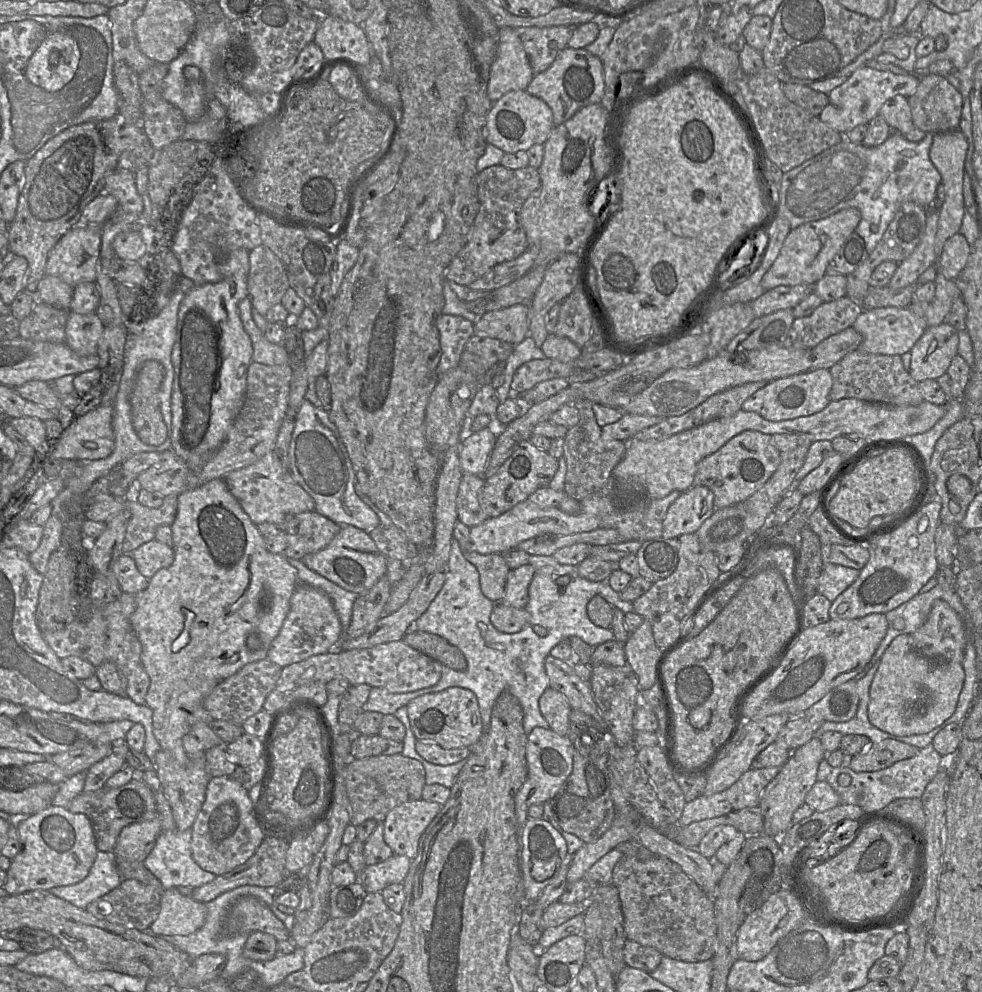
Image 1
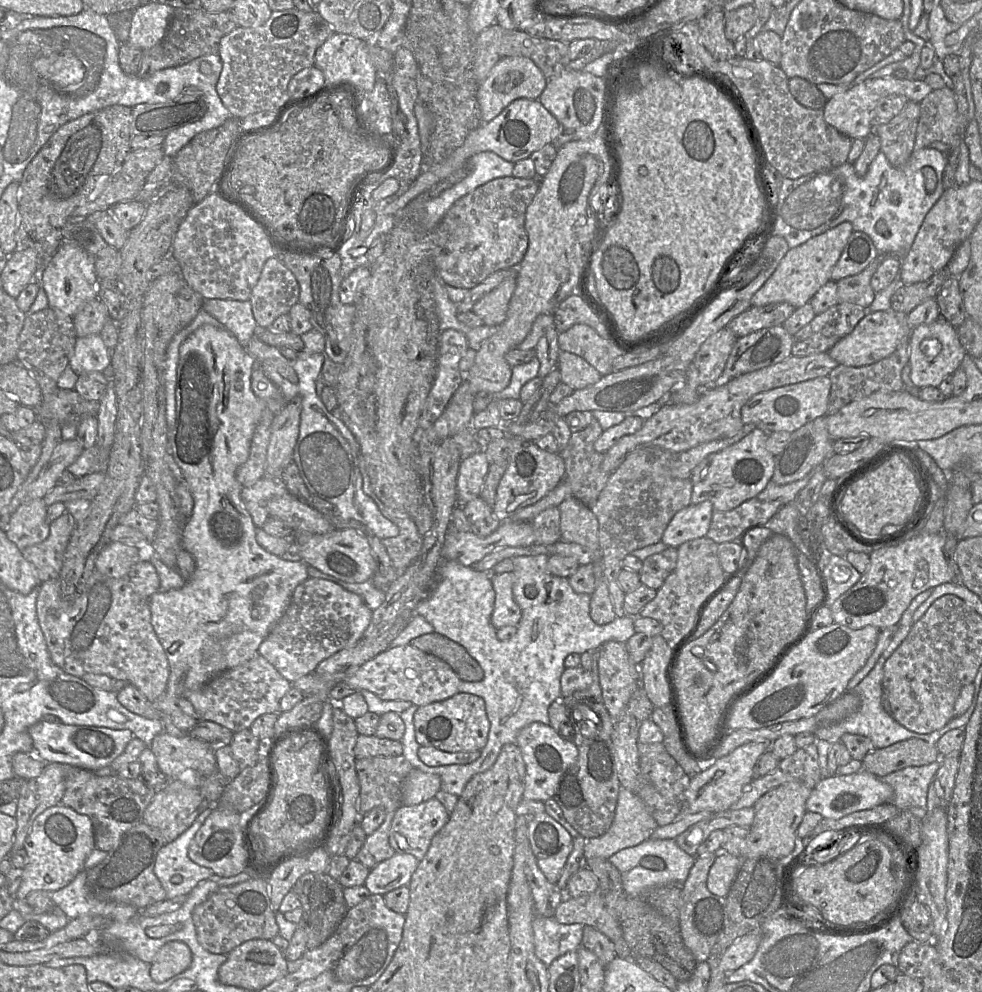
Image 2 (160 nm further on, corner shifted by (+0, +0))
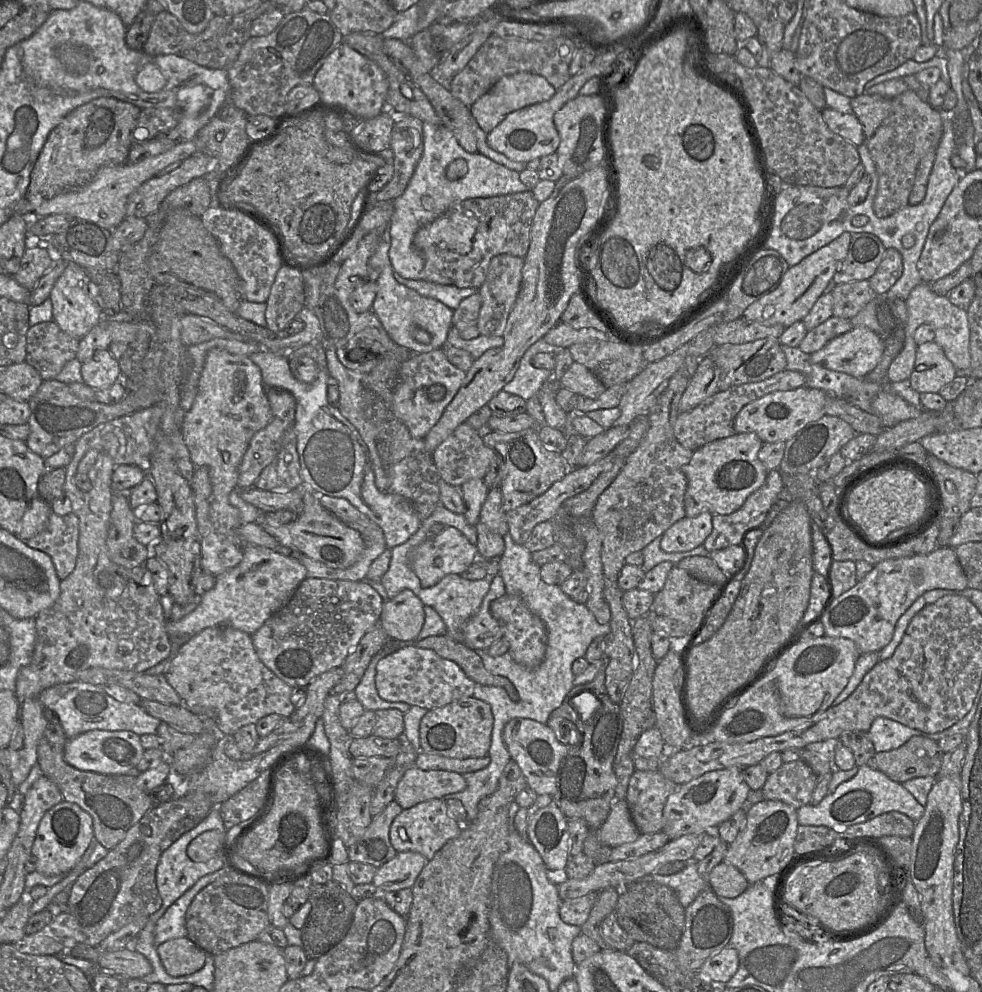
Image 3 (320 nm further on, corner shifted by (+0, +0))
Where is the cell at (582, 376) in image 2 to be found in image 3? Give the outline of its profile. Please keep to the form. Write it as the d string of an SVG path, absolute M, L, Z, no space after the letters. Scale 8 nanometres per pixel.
M574 361L560 380L561 386L585 398L597 399L605 390L604 384L586 366Z

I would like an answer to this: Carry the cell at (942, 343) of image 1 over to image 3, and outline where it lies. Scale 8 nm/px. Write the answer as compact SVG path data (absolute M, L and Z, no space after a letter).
M935 342L917 346L913 372L909 377L912 389L918 393L938 393L957 376L957 370Z

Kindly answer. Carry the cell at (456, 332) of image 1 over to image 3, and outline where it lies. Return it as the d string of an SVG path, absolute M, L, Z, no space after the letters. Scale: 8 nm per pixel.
M443 348L412 354L400 366L391 410L414 438L424 439L458 392L465 377L465 372L448 361Z

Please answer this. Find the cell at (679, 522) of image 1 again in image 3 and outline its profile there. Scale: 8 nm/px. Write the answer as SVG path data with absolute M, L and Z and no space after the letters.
M702 512L696 517L684 517L662 536L661 549L668 553L687 552L703 545L712 532L712 514Z

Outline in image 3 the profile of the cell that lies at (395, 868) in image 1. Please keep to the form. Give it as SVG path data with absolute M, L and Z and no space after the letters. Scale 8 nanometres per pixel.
M400 852L377 868L372 884L379 893L411 888L427 860L417 852Z

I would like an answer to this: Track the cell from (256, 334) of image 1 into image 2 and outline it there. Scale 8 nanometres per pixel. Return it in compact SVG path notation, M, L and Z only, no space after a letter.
M205 299L203 310L233 334L242 345L246 345L259 329L266 329L258 327L250 300Z

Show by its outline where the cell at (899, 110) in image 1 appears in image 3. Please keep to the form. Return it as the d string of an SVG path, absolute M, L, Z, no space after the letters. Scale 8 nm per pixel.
M866 92L851 98L851 108L863 125L866 140L873 136L881 123L890 114L892 99L879 95L870 95Z

